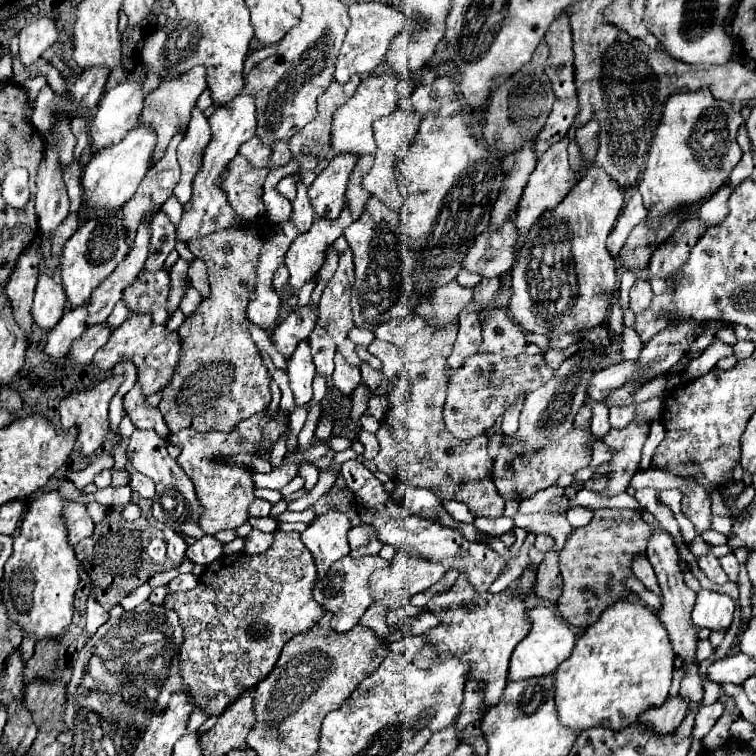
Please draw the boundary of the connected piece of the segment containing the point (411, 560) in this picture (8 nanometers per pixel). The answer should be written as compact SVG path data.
M398 553L386 569L376 571L372 579L372 597L388 609L396 609L400 605L400 597L408 599L426 591L440 581L444 573L446 569L438 561L420 561L420 557L412 557L412 553L404 559L404 553Z

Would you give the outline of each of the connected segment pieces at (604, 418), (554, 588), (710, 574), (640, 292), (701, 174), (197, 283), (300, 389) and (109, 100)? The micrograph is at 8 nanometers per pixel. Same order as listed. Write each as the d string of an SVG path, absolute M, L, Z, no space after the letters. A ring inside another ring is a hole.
M586 399L586 405L592 409L592 433L596 437L604 437L610 431L610 423L608 423L608 407L604 401L596 401L596 399Z
M550 549L544 553L544 559L538 565L534 591L536 591L536 595L556 603L560 597L560 589L562 589L562 577L560 577L560 569L558 569L558 551Z
M706 553L706 555L698 557L698 565L700 565L700 569L706 573L706 577L708 577L708 579L712 579L714 583L722 585L722 583L726 583L726 581L728 581L728 575L726 575L726 573L724 573L724 569L720 567L718 557L716 557L714 553Z
M636 281L634 287L630 289L630 309L634 313L640 313L650 305L650 299L652 299L650 283L648 281Z
M708 87L698 91L678 91L668 97L656 135L650 141L646 167L638 179L638 189L644 197L644 205L650 209L648 221L652 221L652 225L666 213L698 201L728 181L732 167L742 157L736 143L736 133L742 123L742 113L728 101L714 99Z
M198 257L188 263L188 279L190 283L200 291L202 297L208 297L208 275L206 275L206 263Z
M298 341L292 357L288 359L288 377L290 387L296 399L296 405L308 405L312 399L312 379L314 379L316 367L312 361L310 345L308 341Z
M124 79L108 89L98 103L92 119L92 151L118 143L132 127L138 125L144 107L144 85Z

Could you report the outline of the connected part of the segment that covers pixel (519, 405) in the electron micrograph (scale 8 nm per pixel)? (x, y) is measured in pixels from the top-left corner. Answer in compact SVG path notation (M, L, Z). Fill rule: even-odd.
M527 394L520 396L514 403L515 405L511 409L508 409L503 415L501 430L504 435L513 436L517 432L519 428L520 413L523 409L526 397Z

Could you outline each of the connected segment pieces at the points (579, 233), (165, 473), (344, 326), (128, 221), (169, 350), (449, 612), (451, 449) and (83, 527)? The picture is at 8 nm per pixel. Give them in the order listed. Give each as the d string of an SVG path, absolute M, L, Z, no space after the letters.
M588 171L562 199L560 205L548 209L540 215L540 221L532 225L528 237L512 267L512 299L508 311L524 331L532 333L572 333L580 329L590 329L606 319L610 307L610 297L616 289L616 263L606 249L606 239L622 211L624 189L618 181L612 181L604 171Z
M136 429L130 435L128 457L132 459L136 471L140 471L142 475L150 477L156 483L156 495L154 495L154 505L152 505L154 519L172 527L182 537L200 539L202 533L200 533L200 525L196 525L196 521L200 521L200 513L204 513L204 509L200 509L200 501L196 501L196 489L192 485L192 479L184 473L184 469L180 469L176 459L172 459L166 453L166 441L158 433L152 433L150 429L146 429L146 431Z
M346 249L340 255L338 269L334 277L324 287L320 299L320 319L318 325L324 325L332 339L336 341L336 349L348 359L350 365L360 365L354 343L348 337L348 331L354 329L352 309L350 309L350 287L354 281L354 257L352 251Z
M176 133L176 137L172 137L164 157L150 165L138 191L128 201L128 205L124 205L120 215L124 219L124 227L128 229L130 237L134 237L138 225L148 217L152 207L160 207L172 195L172 189L176 187L176 181L180 177L176 147L180 145L182 139L184 139L184 133Z
M138 313L128 317L112 335L110 341L100 347L94 355L94 373L98 371L108 371L112 369L120 357L128 357L136 363L138 369L138 381L142 385L144 395L152 395L158 389L162 389L164 385L168 385L168 381L172 379L172 373L180 361L180 353L182 353L182 345L180 345L180 335L178 331L170 331L166 325L152 325L152 317L148 317L148 313Z
M458 577L456 585L442 593L434 595L422 609L434 613L440 619L440 625L426 633L426 643L438 649L438 659L446 659L450 655L460 655L470 663L470 675L478 681L486 683L484 707L496 705L500 701L502 691L508 683L508 663L514 647L528 635L530 619L524 599L516 593L516 585L512 583L502 593L476 593L472 585L468 585L466 577Z
M374 339L370 349L382 359L382 375L390 381L392 391L386 395L390 409L382 417L382 427L376 431L380 451L374 457L374 463L378 471L384 471L390 479L398 481L398 471L400 471L400 483L412 486L414 489L423 487L430 489L432 493L438 495L438 499L456 499L468 505L468 509L474 515L484 515L484 517L500 517L504 515L504 497L496 493L496 487L492 485L490 479L490 469L492 469L492 459L486 451L488 439L486 435L478 435L468 441L460 441L448 433L444 421L442 421L442 399L446 399L446 383L448 383L448 367L446 367L446 357L428 357L428 361L422 363L404 363L402 353L394 345L386 345L380 339Z
M68 501L64 507L64 515L66 515L66 527L68 527L68 539L72 545L76 545L78 541L86 539L92 535L94 531L94 521L86 511L84 503L78 501Z

